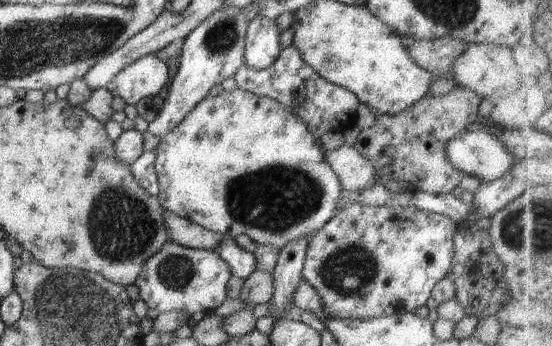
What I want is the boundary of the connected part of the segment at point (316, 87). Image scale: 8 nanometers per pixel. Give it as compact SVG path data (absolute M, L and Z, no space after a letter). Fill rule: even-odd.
M294 44L281 49L272 65L266 69L257 70L244 63L233 77L241 90L269 97L292 110L317 140L326 132L343 132L356 125L356 109L360 105L356 94L322 79L320 74L303 60Z

